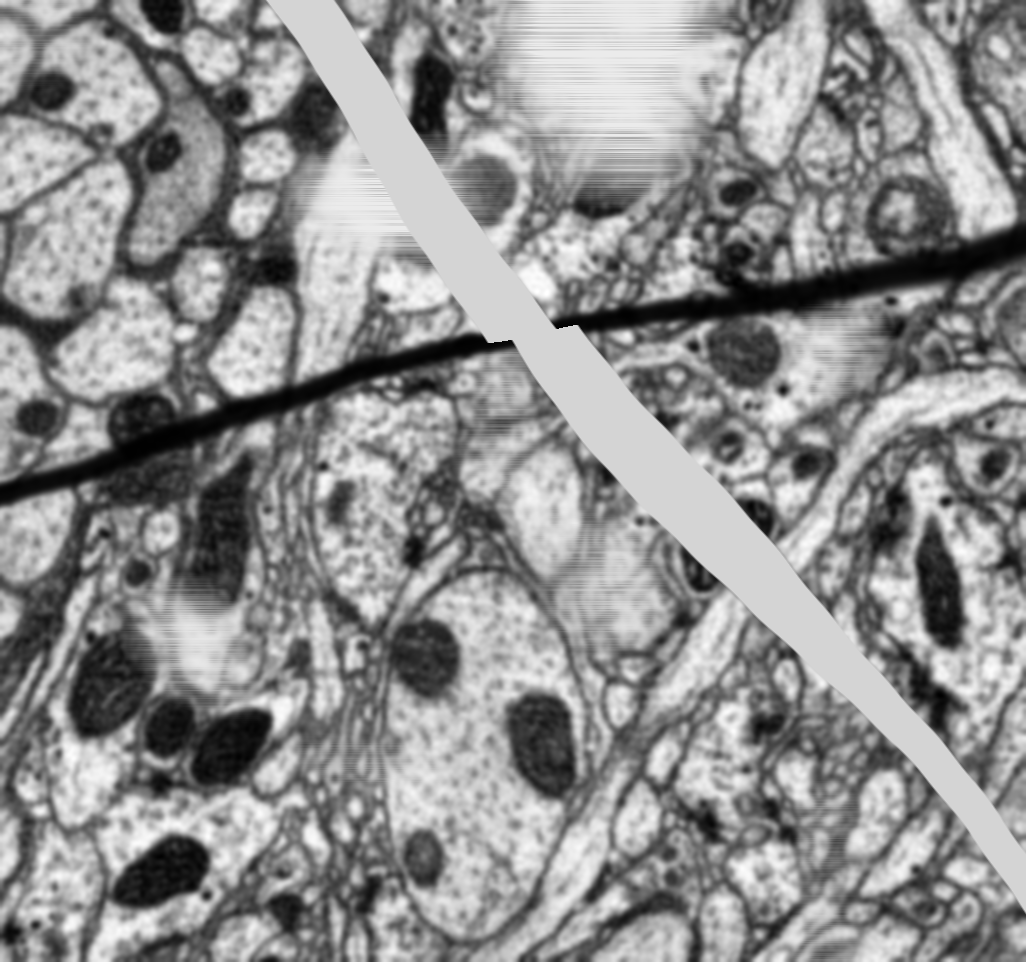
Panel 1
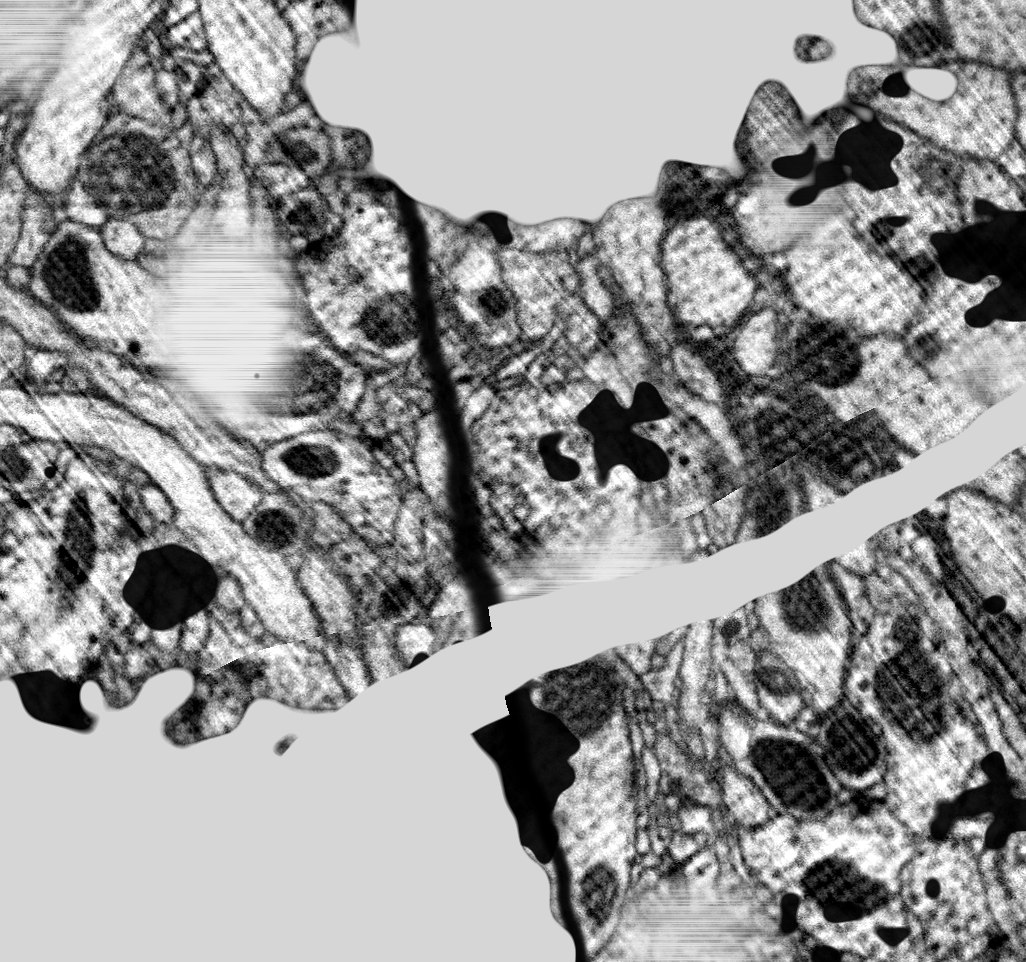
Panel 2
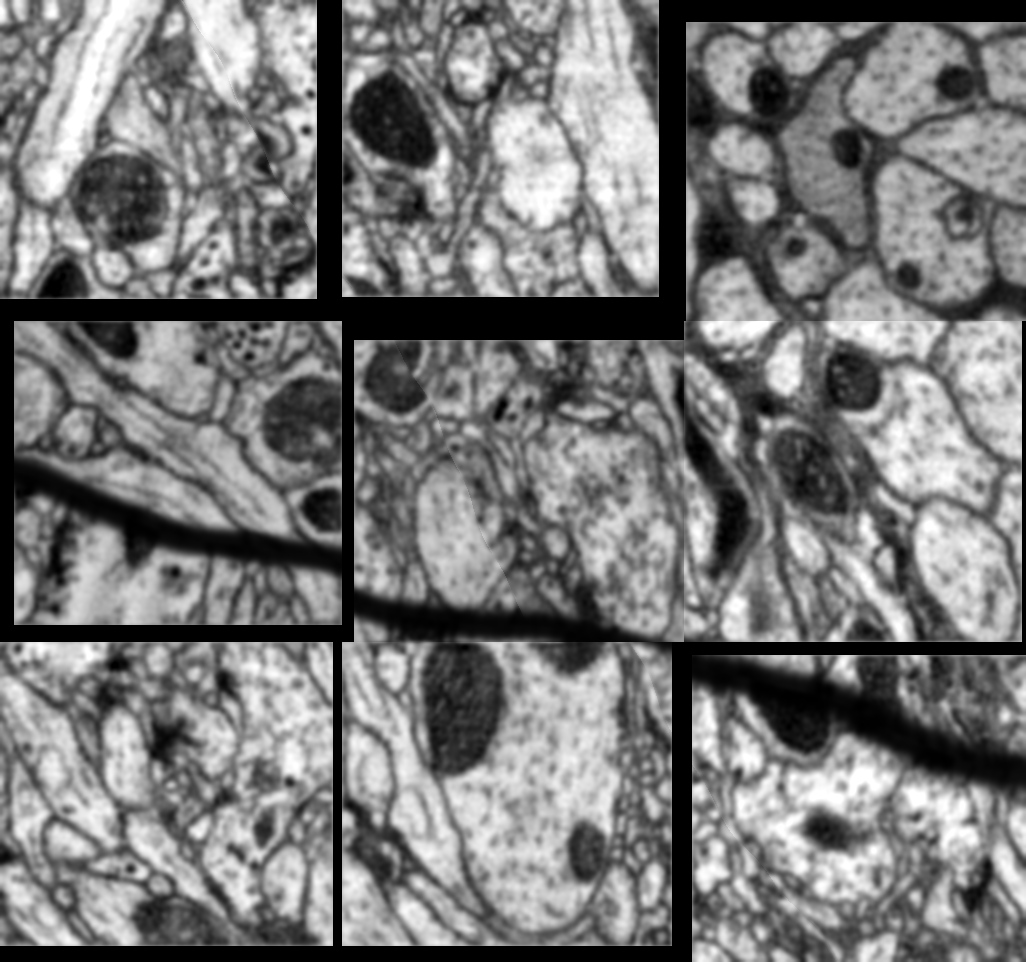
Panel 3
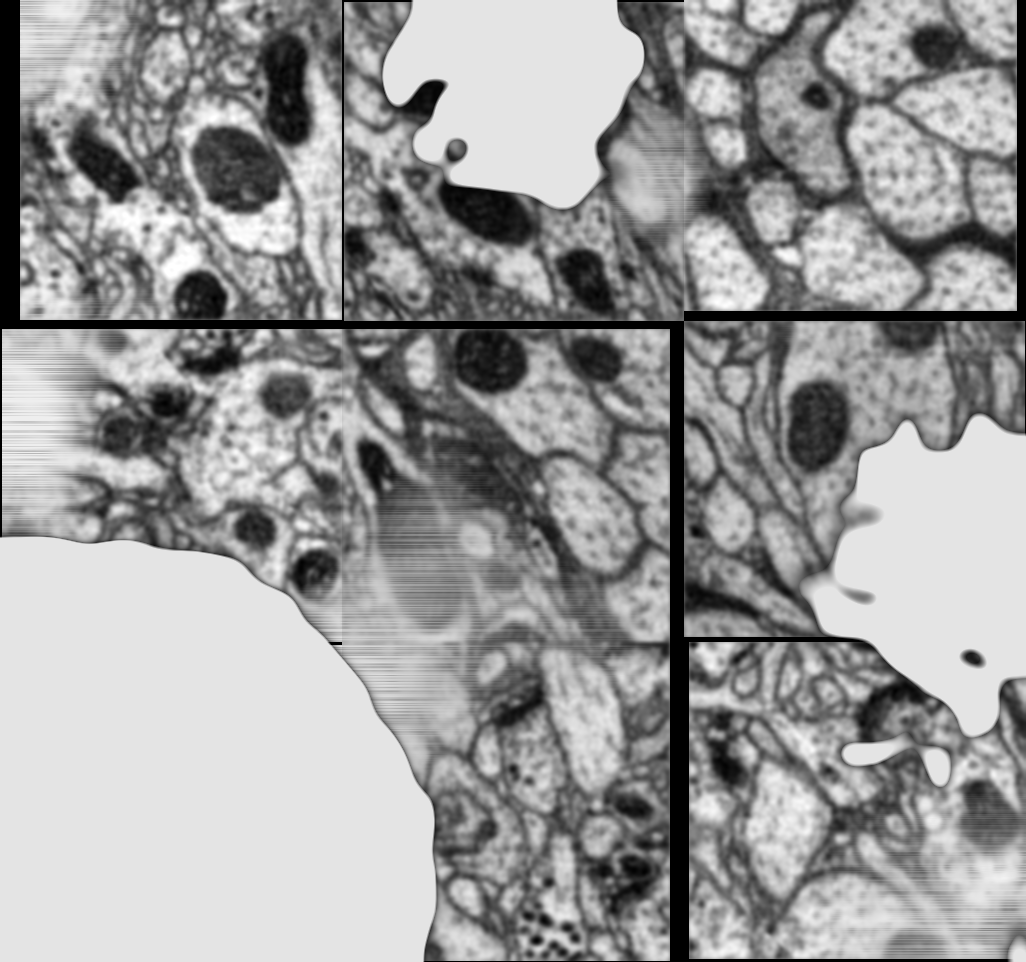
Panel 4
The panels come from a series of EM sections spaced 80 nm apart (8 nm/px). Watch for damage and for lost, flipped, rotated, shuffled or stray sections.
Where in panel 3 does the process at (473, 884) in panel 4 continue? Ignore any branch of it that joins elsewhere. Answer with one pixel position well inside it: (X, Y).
(113, 267)

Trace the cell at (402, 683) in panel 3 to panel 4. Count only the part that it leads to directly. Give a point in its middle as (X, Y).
(737, 380)

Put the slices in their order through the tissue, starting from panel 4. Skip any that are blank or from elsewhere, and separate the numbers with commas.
4, 1, 2, 3

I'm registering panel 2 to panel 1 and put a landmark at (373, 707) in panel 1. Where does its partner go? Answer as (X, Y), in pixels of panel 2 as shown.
(645, 738)

